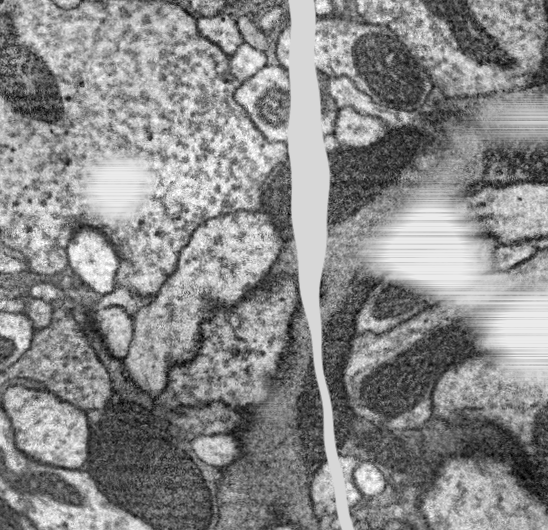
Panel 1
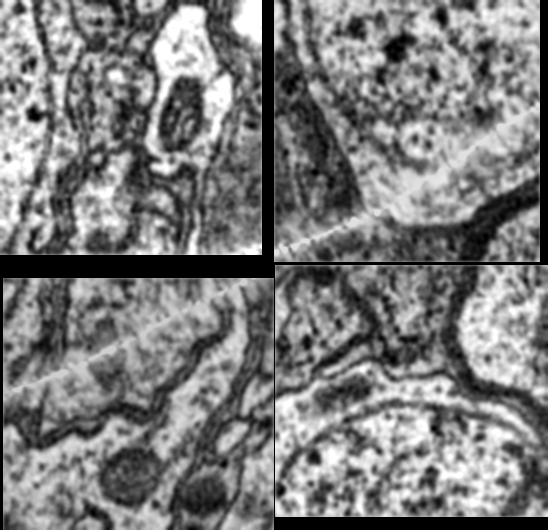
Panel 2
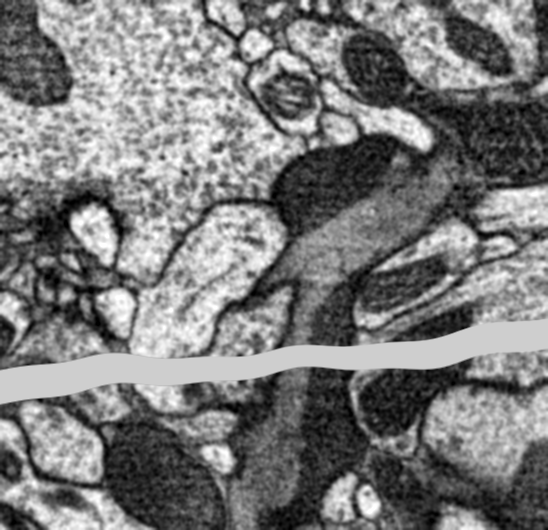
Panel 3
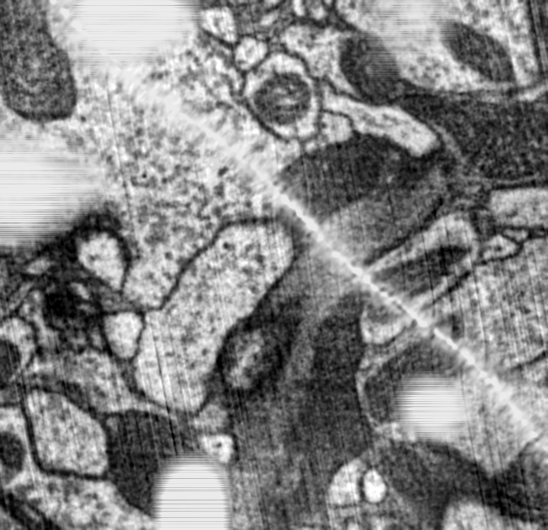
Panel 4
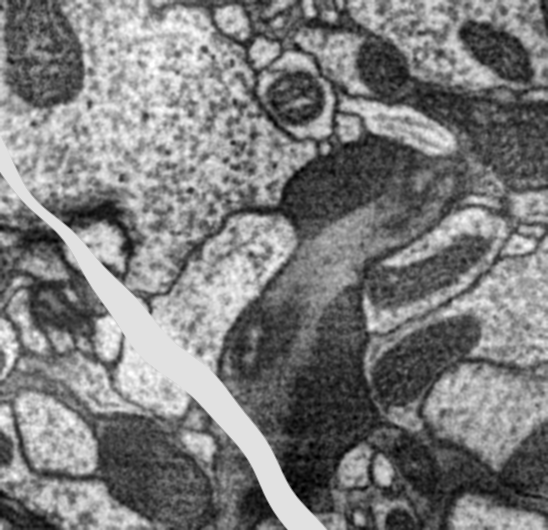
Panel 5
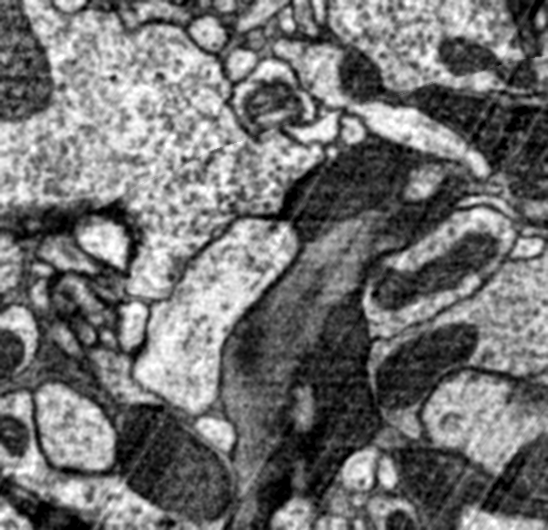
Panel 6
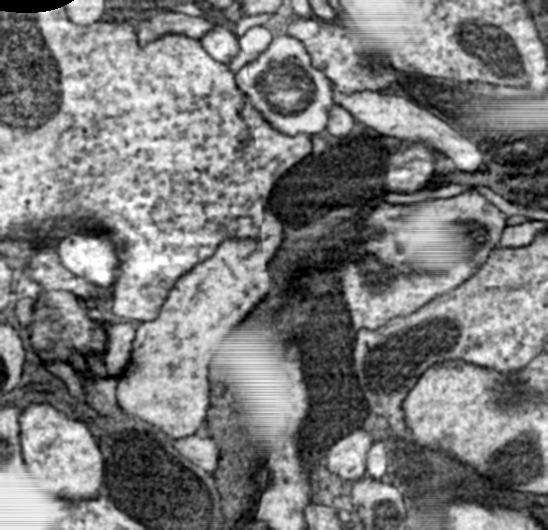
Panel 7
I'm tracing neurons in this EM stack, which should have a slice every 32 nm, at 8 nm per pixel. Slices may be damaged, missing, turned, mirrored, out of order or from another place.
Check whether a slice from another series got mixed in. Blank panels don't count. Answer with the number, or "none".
2

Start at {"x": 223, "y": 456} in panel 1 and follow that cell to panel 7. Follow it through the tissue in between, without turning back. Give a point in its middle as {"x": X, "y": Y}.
{"x": 203, "y": 452}

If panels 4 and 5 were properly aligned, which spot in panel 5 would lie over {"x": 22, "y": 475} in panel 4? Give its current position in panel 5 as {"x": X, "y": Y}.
{"x": 12, "y": 472}

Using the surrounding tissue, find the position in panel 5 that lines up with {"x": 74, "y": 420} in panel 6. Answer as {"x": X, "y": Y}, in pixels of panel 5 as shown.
{"x": 54, "y": 429}

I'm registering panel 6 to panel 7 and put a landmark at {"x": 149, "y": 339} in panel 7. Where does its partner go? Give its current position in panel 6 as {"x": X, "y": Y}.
{"x": 163, "y": 318}

